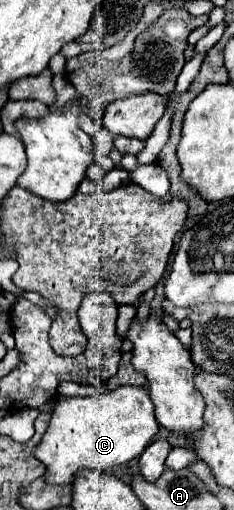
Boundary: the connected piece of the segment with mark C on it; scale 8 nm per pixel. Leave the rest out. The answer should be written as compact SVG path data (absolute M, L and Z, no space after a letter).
M119 386L87 398L61 398L51 414L49 428L35 448L35 458L45 466L45 478L51 484L71 484L77 470L91 468L109 472L141 456L155 440L159 424L153 414L149 390L139 386Z

